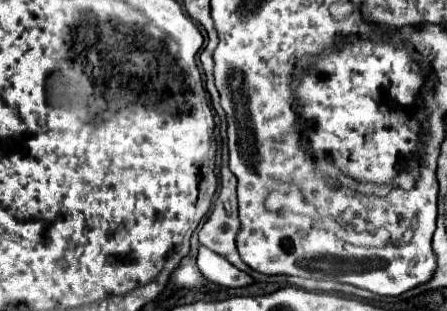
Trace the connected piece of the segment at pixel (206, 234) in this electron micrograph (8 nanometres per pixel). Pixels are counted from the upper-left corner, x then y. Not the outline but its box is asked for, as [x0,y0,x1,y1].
[198,174,254,274]

